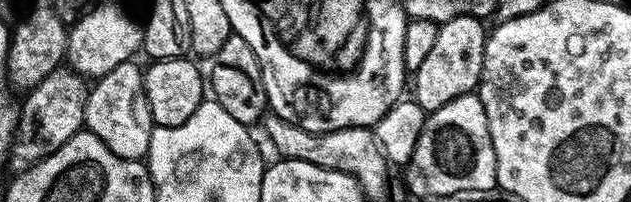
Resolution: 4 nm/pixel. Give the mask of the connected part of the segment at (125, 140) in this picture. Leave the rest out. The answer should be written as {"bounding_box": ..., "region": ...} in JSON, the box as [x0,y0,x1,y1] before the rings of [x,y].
{"bounding_box":[84,62,155,161],"region":[[[137,62],[120,64],[94,84],[97,85],[88,89],[85,98],[84,127],[99,137],[107,150],[119,154],[119,158],[144,161],[149,154],[155,125],[151,118],[151,106],[147,106],[142,65],[137,65]]]}

